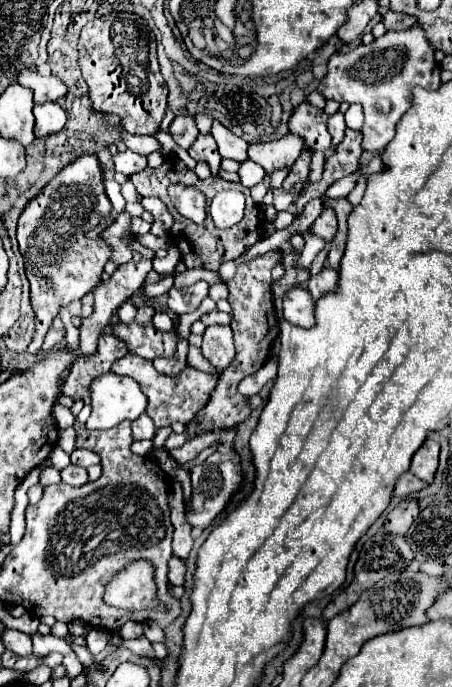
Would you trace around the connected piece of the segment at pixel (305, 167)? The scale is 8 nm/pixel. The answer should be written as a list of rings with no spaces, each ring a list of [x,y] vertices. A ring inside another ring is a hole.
[[[302,151],[300,157],[294,161],[290,175],[284,181],[284,189],[294,187],[294,183],[298,183],[300,179],[306,179],[310,173],[310,159],[312,159],[312,151]]]

